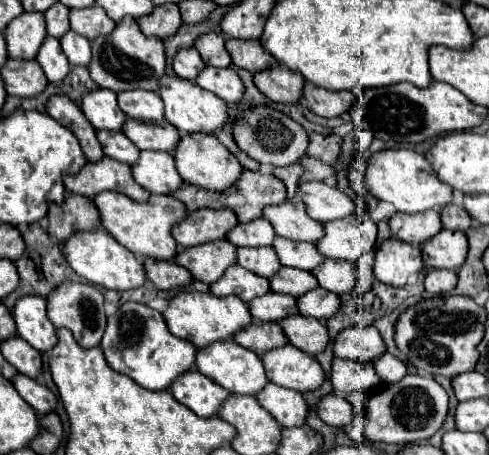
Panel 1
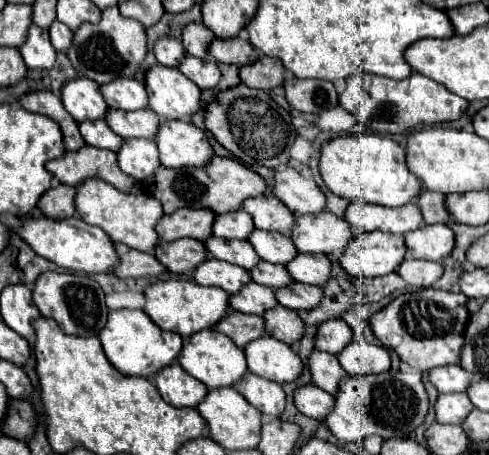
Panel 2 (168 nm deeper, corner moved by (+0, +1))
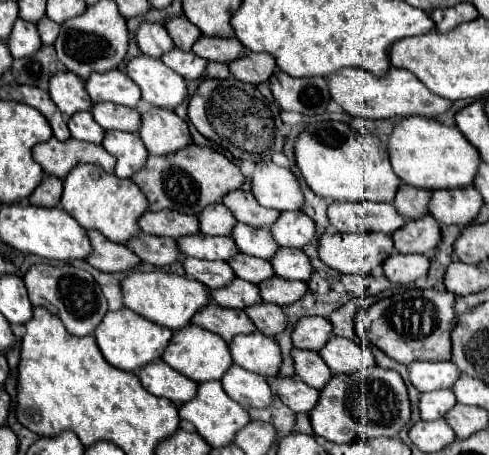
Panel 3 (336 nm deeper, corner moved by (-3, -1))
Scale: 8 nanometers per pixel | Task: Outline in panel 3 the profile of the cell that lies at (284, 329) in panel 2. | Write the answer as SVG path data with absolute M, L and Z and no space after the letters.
M259 302L245 310L245 314L251 318L255 328L267 336L275 336L285 328L285 316L283 310L277 304Z

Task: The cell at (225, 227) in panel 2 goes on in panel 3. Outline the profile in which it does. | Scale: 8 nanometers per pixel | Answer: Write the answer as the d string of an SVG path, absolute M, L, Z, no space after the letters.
M221 202L209 204L199 212L199 230L209 236L229 236L231 228L235 226L235 218Z

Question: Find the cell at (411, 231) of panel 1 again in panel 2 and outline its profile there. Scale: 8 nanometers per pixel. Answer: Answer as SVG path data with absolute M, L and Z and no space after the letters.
M354 202L346 212L346 220L352 224L354 230L364 232L390 232L390 234L406 234L424 226L424 216L416 204L388 208L378 204Z

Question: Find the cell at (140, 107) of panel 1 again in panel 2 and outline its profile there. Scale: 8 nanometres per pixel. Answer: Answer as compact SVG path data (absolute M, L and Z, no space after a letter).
M120 78L116 82L110 82L108 86L100 86L104 92L104 100L110 108L120 110L144 110L148 108L148 92L146 86L138 80Z

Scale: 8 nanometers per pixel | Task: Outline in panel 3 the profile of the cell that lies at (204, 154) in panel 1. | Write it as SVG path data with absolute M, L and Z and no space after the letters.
M151 108L149 112L141 114L137 134L149 154L171 154L191 144L187 122L167 108Z

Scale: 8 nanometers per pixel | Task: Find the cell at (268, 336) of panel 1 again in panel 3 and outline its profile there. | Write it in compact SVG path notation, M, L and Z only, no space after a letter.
M213 302L195 314L191 318L191 324L221 336L225 342L229 342L235 334L251 334L255 330L255 326L251 324L249 316L243 310L221 308Z

